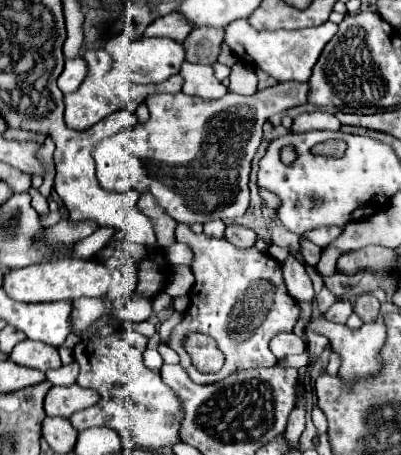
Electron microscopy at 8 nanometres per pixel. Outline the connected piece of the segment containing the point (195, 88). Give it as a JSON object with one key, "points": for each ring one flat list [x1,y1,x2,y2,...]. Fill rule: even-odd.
{"points":[[183,61,179,75,183,77,183,91,187,95,199,95,203,99,219,99,227,93,227,87,215,79,211,65,195,65]]}

